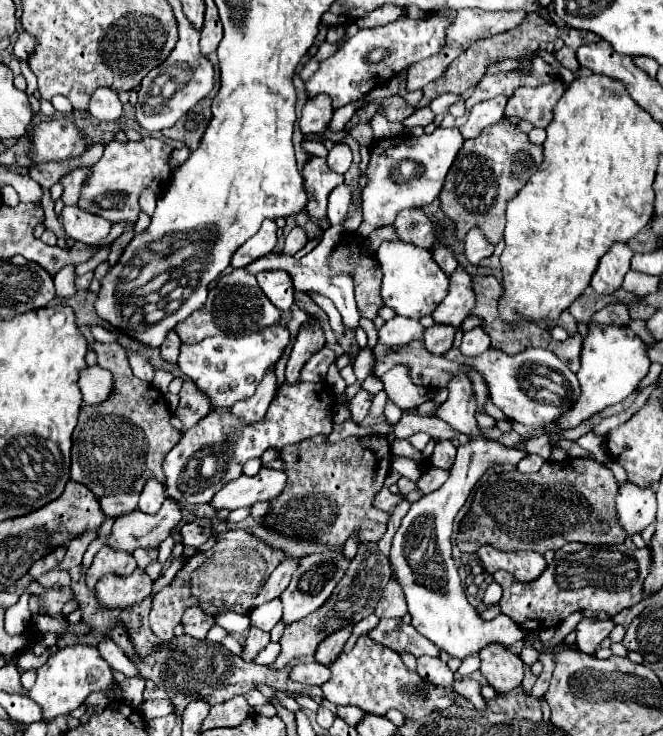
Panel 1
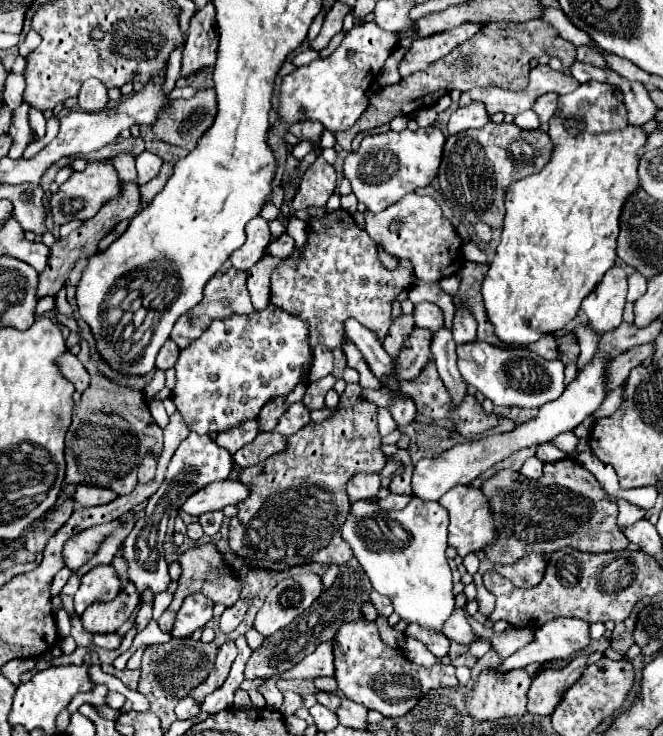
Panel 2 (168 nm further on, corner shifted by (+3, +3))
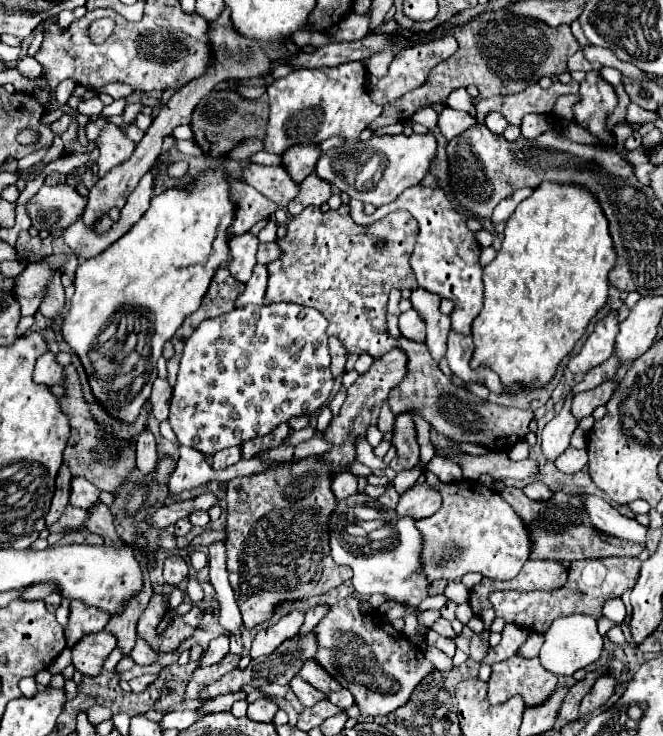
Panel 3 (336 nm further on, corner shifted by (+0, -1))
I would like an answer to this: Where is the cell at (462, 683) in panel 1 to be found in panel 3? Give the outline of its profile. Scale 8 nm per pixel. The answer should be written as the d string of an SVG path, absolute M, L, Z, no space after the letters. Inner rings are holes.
M345 598L333 604L325 618L313 628L313 634L319 642L315 662L343 688L351 690L361 714L367 716L383 716L403 706L419 680L433 670L423 650L399 634L383 614L375 610L361 614L357 598Z

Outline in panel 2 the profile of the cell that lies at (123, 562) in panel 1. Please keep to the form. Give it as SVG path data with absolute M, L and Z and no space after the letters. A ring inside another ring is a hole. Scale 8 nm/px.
M112 564L94 566L82 576L82 584L74 594L74 610L82 614L96 600L112 600L122 588L122 580Z

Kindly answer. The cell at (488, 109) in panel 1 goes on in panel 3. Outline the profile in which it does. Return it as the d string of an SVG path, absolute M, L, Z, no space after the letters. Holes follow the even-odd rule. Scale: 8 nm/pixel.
M445 106L445 110L439 114L439 130L441 134L451 140L455 136L459 136L463 130L471 128L477 120L471 118L467 112L459 112L459 110L453 110L449 106Z

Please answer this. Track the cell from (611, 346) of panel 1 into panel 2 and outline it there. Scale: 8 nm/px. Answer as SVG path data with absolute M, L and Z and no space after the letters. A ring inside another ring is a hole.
M604 352L596 354L580 372L578 376L566 386L566 390L562 392L562 396L558 400L552 400L548 404L544 404L538 414L530 420L526 420L524 424L520 424L518 428L504 432L504 434L492 434L492 436L484 436L480 440L468 440L464 444L456 444L450 450L442 452L438 458L422 458L416 462L414 466L414 476L412 476L412 494L424 500L440 500L440 496L450 490L452 486L458 484L468 484L474 478L478 478L482 472L486 472L488 468L500 464L504 458L508 458L510 454L528 448L528 446L538 446L544 442L554 440L558 434L562 432L570 432L574 430L580 422L584 422L608 396L608 366L610 366L612 358Z

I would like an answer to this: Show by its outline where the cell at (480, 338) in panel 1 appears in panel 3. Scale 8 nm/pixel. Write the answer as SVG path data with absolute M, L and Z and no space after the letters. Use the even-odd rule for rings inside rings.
M417 184L399 194L399 198L395 198L391 204L377 208L373 214L365 214L359 200L351 200L349 206L351 218L361 226L373 224L393 210L407 210L417 220L419 236L411 254L411 270L417 278L417 284L423 290L439 294L441 298L449 298L455 304L455 310L451 312L451 328L459 330L459 334L469 334L471 322L477 318L483 304L483 268L479 264L481 246L475 238L475 232L467 228L465 216L453 208L447 194L441 188Z

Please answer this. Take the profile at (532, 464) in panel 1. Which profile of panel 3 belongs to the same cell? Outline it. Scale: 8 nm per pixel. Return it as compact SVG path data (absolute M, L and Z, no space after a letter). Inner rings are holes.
M533 480L531 484L527 484L523 488L523 492L531 498L531 500L537 500L537 502L543 502L543 500L549 500L551 498L551 490L547 488L545 482L541 480Z

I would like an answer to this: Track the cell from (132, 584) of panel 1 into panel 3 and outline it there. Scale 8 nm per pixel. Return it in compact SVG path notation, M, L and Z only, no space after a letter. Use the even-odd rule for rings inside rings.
M101 630L99 634L91 634L91 638L83 638L83 642L79 642L79 646L73 646L71 650L73 668L83 676L99 676L103 662L115 648L115 642L117 640L105 630Z

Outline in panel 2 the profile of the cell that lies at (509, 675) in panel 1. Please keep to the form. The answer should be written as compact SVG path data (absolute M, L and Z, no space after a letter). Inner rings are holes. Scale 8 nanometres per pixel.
M524 668L518 670L482 670L478 676L478 684L468 694L468 710L476 720L498 720L506 716L520 716L526 712L526 692L532 678L526 674Z

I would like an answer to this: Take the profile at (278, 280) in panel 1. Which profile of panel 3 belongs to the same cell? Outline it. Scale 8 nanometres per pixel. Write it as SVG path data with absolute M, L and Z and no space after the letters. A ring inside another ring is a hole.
M257 264L257 266L253 268L253 276L249 278L249 282L245 282L245 290L243 290L243 294L237 296L235 306L263 304L265 288L267 288L267 268L265 268L263 264Z

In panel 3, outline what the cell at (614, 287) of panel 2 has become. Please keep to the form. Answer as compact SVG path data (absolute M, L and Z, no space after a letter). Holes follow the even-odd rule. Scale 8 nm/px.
M611 312L607 318L595 324L593 334L587 338L581 352L569 360L567 368L573 374L585 374L591 368L603 364L613 354L617 334L619 334L619 322L615 318L615 312Z

